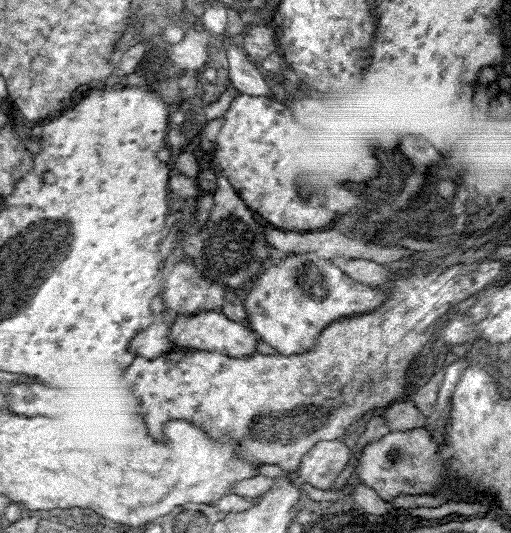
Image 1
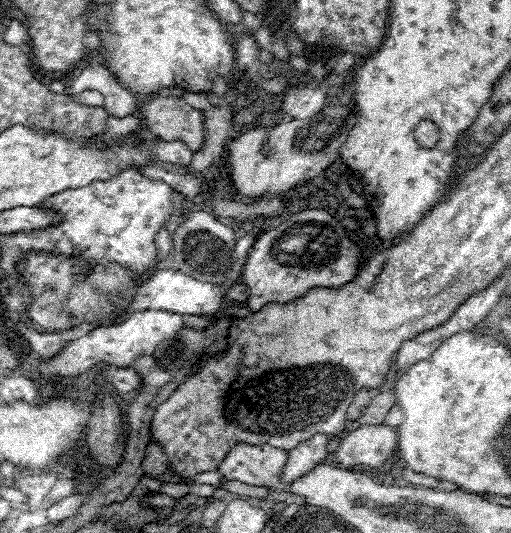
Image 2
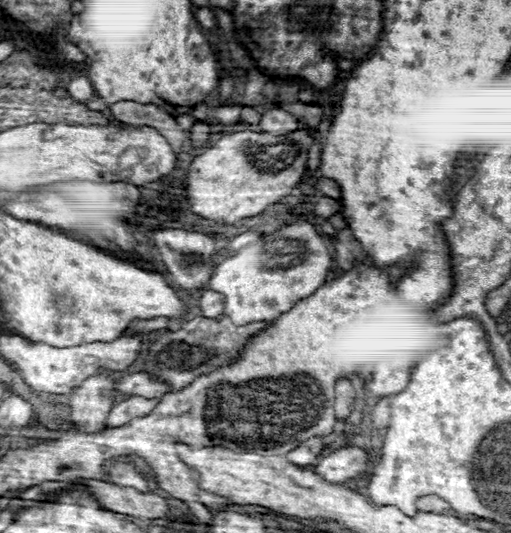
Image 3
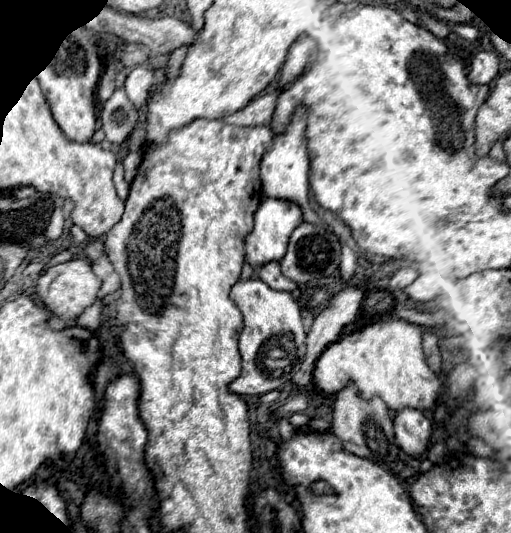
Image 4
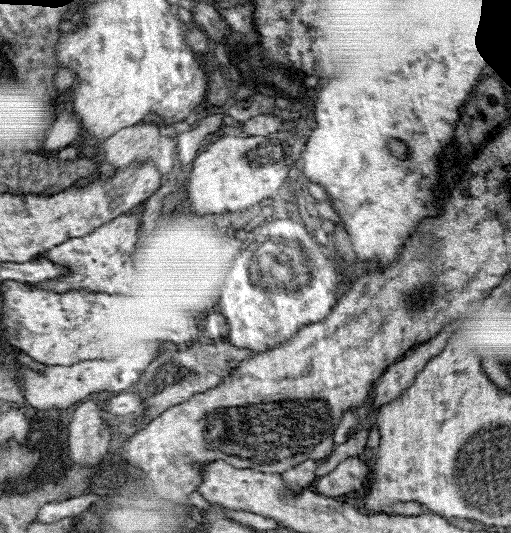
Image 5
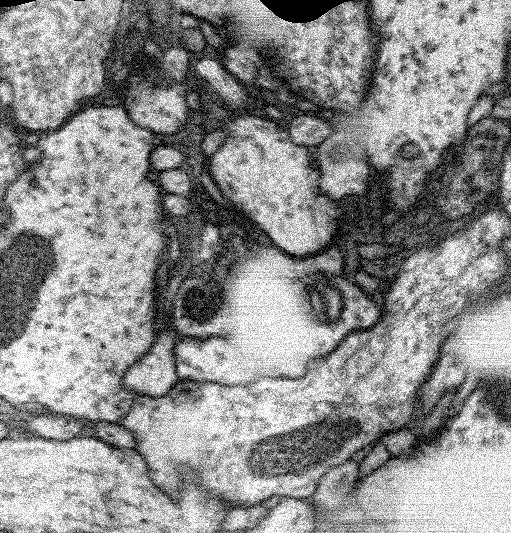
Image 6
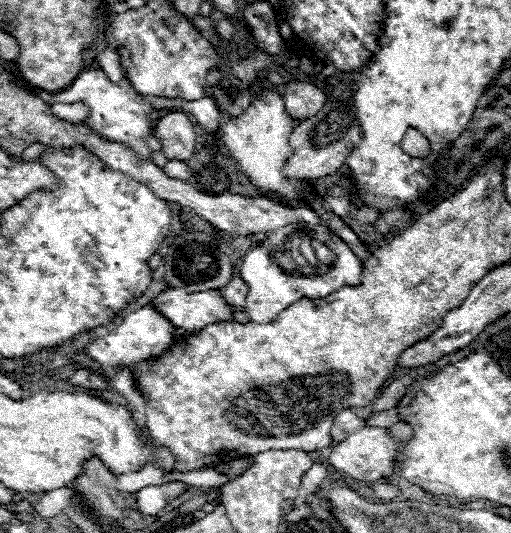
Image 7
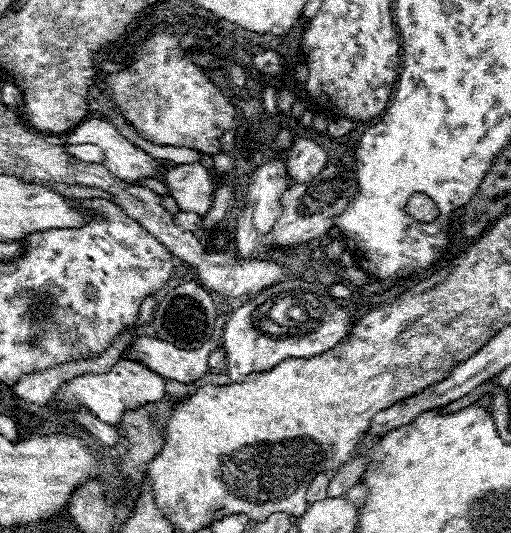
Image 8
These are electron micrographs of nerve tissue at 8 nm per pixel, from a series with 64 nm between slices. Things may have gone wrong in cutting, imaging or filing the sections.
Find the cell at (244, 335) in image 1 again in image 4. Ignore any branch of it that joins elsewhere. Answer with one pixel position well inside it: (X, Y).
(273, 221)

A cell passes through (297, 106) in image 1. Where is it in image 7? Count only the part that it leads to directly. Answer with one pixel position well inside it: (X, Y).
(302, 101)

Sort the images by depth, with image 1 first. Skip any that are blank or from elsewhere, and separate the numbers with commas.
1, 6, 4, 7, 8, 2, 5, 3

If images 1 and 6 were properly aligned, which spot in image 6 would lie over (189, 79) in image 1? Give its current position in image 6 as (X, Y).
(171, 100)

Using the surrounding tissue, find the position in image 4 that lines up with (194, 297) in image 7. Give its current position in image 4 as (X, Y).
(286, 234)

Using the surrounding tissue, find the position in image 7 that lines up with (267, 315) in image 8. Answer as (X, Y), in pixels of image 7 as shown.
(280, 253)

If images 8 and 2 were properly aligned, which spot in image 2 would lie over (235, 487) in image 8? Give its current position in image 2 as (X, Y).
(253, 418)

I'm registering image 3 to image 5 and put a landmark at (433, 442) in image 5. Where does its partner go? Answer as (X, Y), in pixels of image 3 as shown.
(450, 437)

